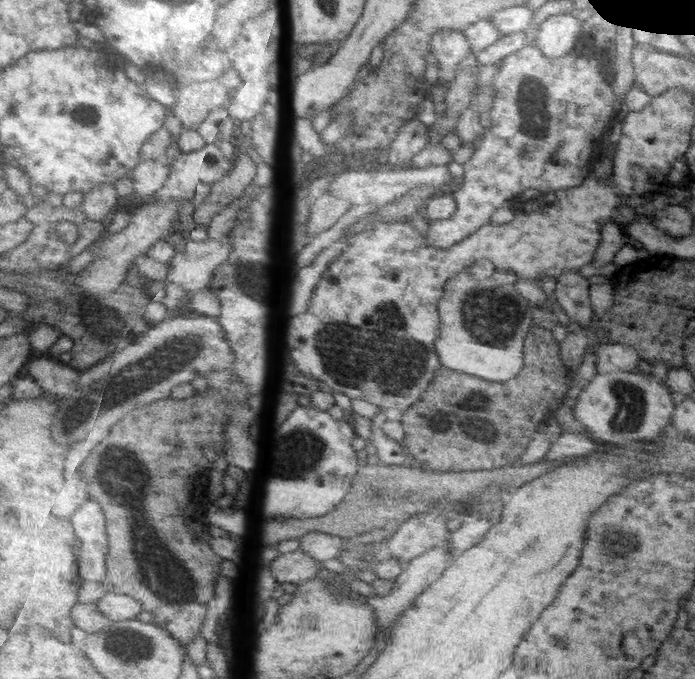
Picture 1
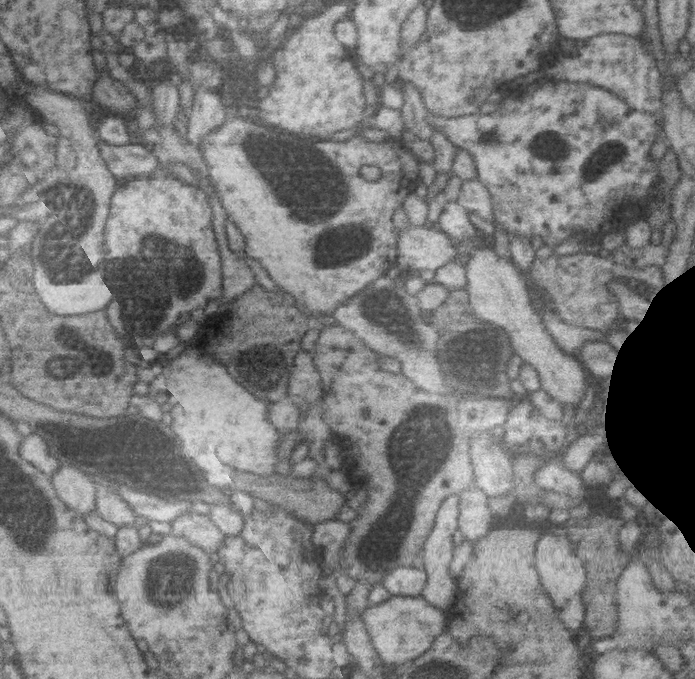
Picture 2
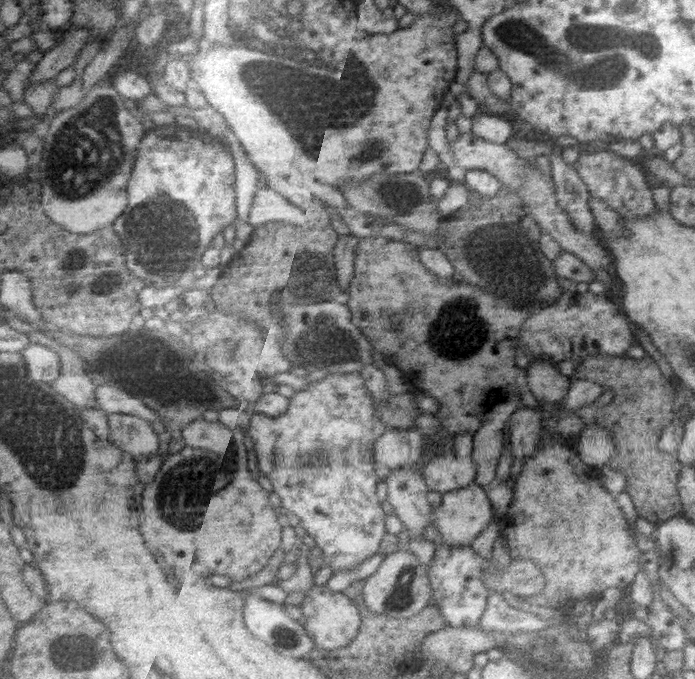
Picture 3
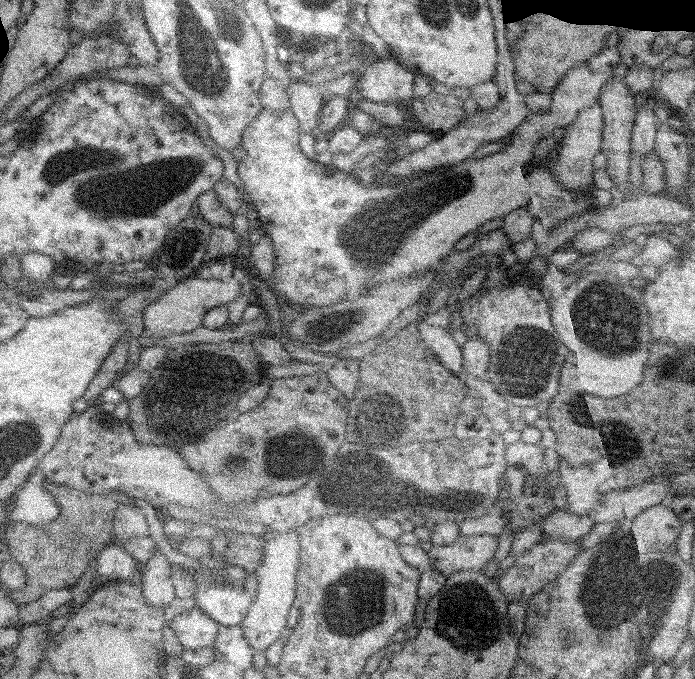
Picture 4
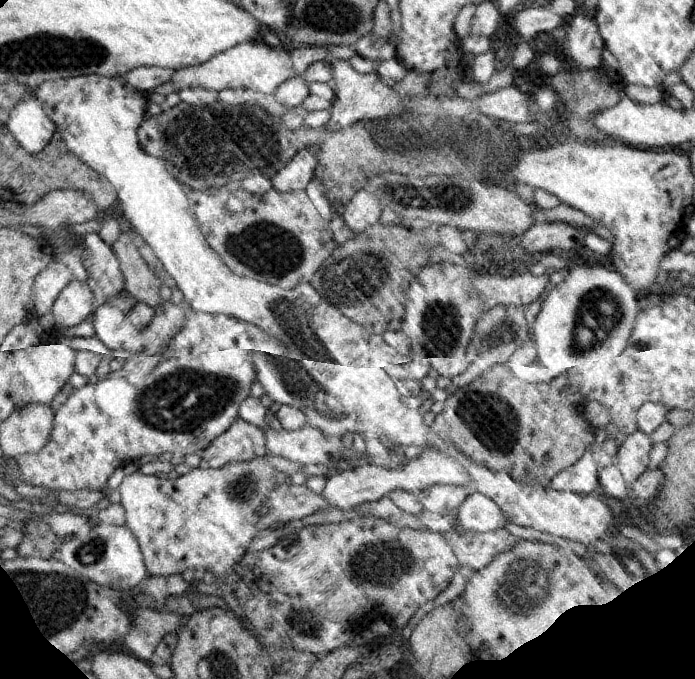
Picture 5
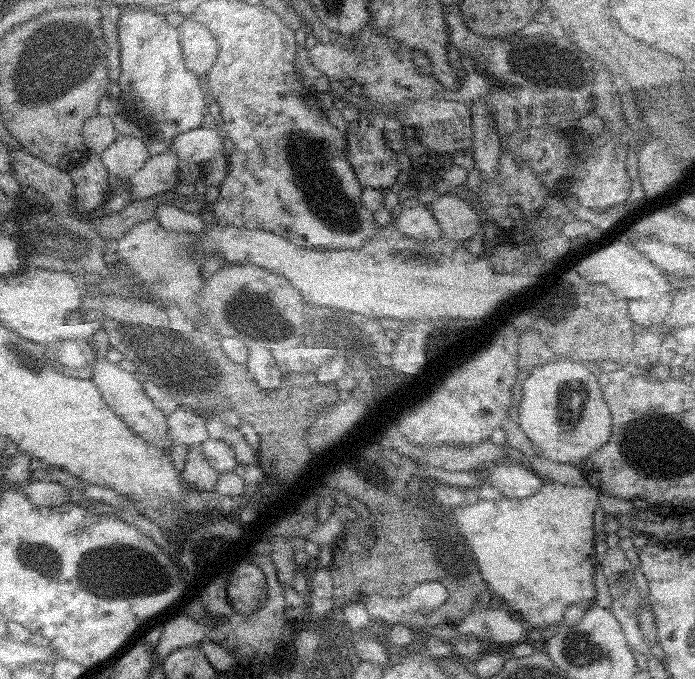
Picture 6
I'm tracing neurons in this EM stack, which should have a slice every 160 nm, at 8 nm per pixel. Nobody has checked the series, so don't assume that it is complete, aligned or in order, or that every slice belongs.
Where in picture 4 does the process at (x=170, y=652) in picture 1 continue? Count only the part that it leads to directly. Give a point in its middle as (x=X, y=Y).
(x=193, y=631)

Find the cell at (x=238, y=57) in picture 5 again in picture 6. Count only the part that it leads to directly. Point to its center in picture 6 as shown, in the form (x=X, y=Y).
(x=121, y=391)

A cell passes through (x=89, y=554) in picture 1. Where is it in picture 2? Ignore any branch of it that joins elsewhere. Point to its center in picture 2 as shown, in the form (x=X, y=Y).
(x=440, y=590)

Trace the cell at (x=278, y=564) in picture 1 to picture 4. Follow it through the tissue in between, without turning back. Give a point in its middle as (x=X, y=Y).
(x=469, y=553)

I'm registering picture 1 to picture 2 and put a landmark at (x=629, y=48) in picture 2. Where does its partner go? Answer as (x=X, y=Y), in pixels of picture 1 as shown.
(x=12, y=3)

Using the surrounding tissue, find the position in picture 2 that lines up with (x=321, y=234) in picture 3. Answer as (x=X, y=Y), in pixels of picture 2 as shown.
(x=283, y=330)

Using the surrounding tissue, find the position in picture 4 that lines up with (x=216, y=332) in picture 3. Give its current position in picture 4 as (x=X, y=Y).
(x=460, y=453)

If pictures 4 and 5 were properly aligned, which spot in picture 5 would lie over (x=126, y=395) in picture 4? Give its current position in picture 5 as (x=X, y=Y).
(x=170, y=96)

